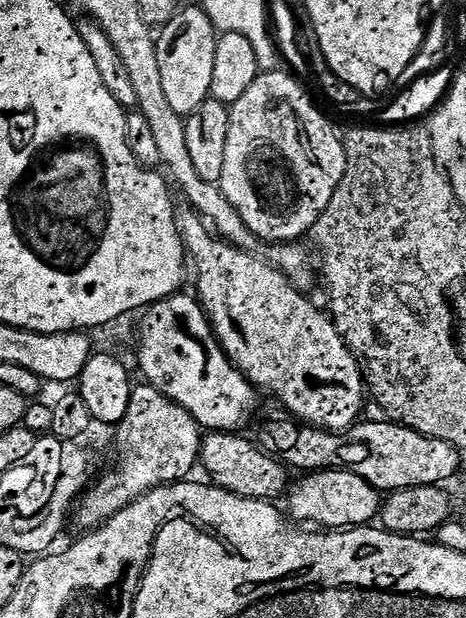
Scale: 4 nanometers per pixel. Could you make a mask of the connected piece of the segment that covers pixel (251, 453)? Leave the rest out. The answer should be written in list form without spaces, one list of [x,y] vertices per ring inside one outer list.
[[[236,431],[209,432],[200,446],[200,461],[208,468],[212,476],[209,478],[221,489],[229,489],[240,497],[276,499],[280,492],[283,494],[289,488],[289,470],[283,460],[265,451],[255,440],[252,441],[247,441],[244,435]]]

